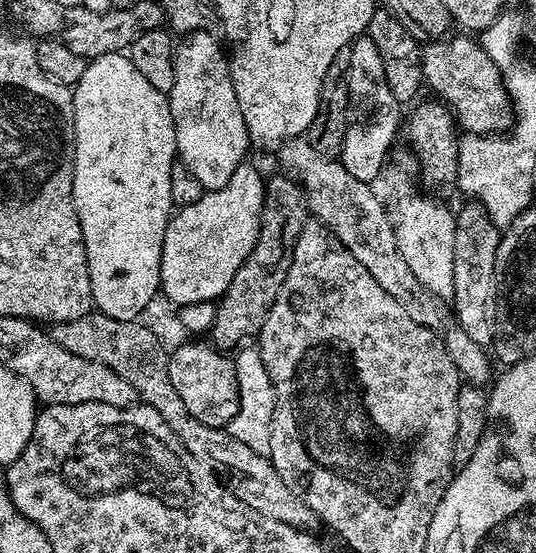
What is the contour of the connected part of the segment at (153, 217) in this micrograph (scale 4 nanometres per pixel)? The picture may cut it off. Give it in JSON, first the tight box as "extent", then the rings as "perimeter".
{"extent":[73,53,177,321],"perimeter":[[[110,53],[104,57],[88,60],[85,75],[73,87],[73,119],[75,120],[75,170],[73,171],[73,203],[77,219],[81,223],[85,255],[89,267],[91,284],[91,304],[98,312],[109,315],[109,319],[133,321],[138,319],[149,306],[149,301],[161,293],[159,276],[161,275],[161,247],[165,243],[165,227],[171,221],[173,206],[169,195],[171,172],[177,163],[175,152],[175,124],[171,114],[171,102],[168,94],[157,91],[141,76],[141,71],[133,67],[130,56],[123,53]]]}

